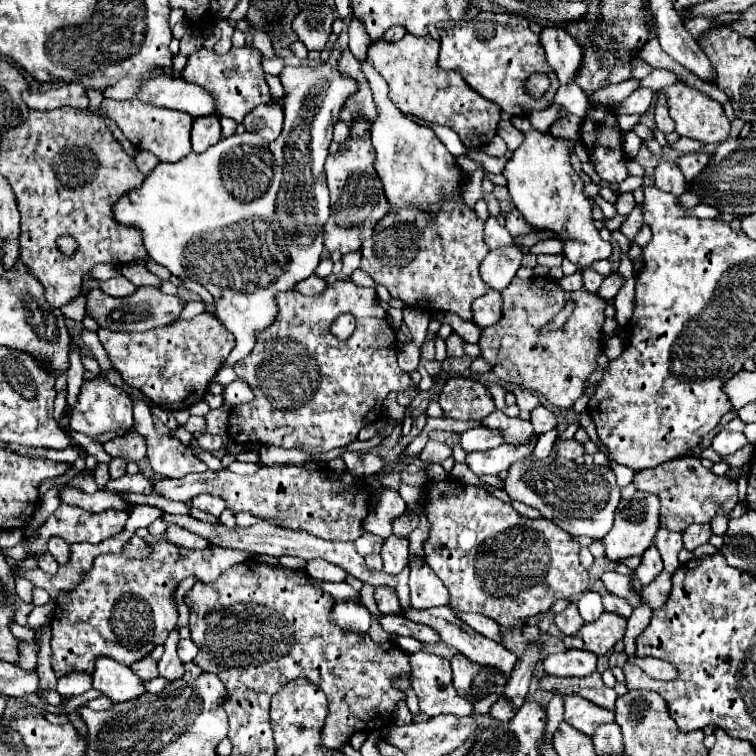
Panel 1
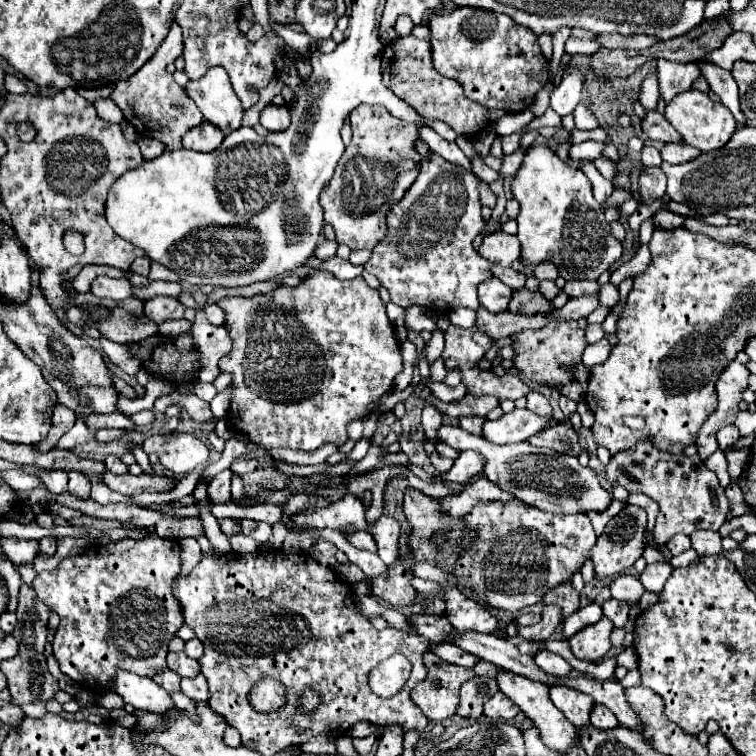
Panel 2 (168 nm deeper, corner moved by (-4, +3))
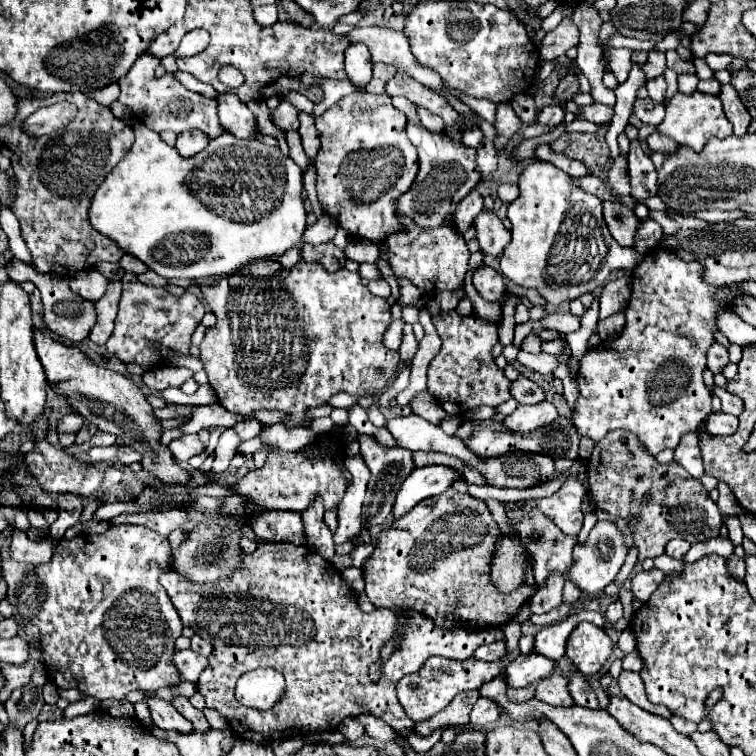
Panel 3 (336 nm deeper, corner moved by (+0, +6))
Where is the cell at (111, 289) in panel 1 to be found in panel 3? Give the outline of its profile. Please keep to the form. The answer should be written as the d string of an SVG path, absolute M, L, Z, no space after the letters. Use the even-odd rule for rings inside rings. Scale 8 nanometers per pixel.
M98 270L78 272L78 276L70 278L72 292L90 302L98 302L106 292L106 286L108 286L108 278L104 278Z

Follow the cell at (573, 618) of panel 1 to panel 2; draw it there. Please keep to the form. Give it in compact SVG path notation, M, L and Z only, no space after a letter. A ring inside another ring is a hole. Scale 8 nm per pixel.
M562 583L562 587L556 587L554 591L546 593L544 603L558 605L562 609L562 619L566 619L580 609L580 595L572 589L570 583Z

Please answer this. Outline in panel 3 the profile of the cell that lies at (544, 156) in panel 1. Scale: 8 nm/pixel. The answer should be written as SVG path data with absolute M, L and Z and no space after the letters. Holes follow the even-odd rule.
M532 162L518 180L520 196L508 206L508 220L512 222L512 240L504 248L500 258L500 270L506 270L506 278L518 286L534 288L540 296L554 306L576 300L586 292L594 292L602 288L614 270L634 270L642 254L634 248L618 246L618 242L610 236L604 218L602 218L602 200L592 194L578 190L572 182L572 176L562 172L550 162Z

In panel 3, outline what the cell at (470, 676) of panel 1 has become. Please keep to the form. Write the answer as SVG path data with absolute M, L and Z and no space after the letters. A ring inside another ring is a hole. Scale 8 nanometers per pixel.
M470 690L470 692L462 692L458 694L442 712L438 712L436 716L432 716L430 720L424 722L416 722L414 728L420 734L428 734L434 728L440 728L444 724L448 726L456 726L456 724L468 724L468 716L470 716L470 708L474 706L474 702L478 700L478 690Z

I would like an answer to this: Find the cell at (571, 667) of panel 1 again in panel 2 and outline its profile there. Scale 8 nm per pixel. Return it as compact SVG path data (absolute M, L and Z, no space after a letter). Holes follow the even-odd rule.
M540 651L540 653L536 653L534 655L534 663L538 663L538 667L542 667L544 671L548 671L552 675L566 677L566 675L572 673L570 663L564 657L552 653L552 651Z

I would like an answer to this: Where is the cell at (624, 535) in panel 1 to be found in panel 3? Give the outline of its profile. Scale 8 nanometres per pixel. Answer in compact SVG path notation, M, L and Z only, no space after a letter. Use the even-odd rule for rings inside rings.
M596 522L596 526L590 530L586 542L574 546L574 562L568 570L568 580L584 594L584 596L596 596L600 594L618 574L620 566L624 564L628 550L624 546L624 538L614 522Z

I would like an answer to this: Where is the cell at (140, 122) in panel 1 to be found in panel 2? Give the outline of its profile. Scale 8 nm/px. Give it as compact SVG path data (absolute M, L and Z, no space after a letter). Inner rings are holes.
M174 21L170 33L166 35L158 51L152 55L152 59L146 61L146 65L130 79L118 81L110 95L110 99L120 107L124 119L138 131L138 135L158 139L160 143L164 143L166 151L182 149L182 135L204 121L194 101L182 91L182 87L166 71L166 65L172 63L180 53L182 53L182 29Z

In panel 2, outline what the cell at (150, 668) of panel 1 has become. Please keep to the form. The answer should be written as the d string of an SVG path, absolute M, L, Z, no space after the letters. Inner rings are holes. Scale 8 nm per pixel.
M162 669L158 671L154 677L152 677L160 687L164 687L168 693L174 693L174 691L180 691L180 677L170 671L170 669Z

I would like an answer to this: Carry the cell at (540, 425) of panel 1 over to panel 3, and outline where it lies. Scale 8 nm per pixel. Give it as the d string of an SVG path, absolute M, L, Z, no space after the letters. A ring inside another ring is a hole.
M524 374L510 384L510 394L514 400L518 400L518 404L538 404L544 400L544 390Z

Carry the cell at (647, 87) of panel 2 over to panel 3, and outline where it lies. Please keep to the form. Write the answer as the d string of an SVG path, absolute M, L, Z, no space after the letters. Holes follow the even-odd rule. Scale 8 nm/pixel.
M648 52L648 62L642 66L642 70L646 72L648 78L656 78L656 76L662 76L662 72L666 70L666 56L664 52Z

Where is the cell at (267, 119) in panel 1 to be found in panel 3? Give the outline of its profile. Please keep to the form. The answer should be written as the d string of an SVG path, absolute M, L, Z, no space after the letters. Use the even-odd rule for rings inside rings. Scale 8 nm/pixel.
M280 102L280 106L270 112L270 118L282 130L298 130L300 126L298 108L294 108L290 102Z

